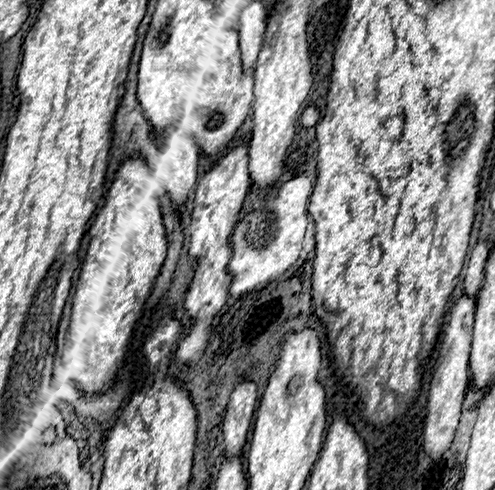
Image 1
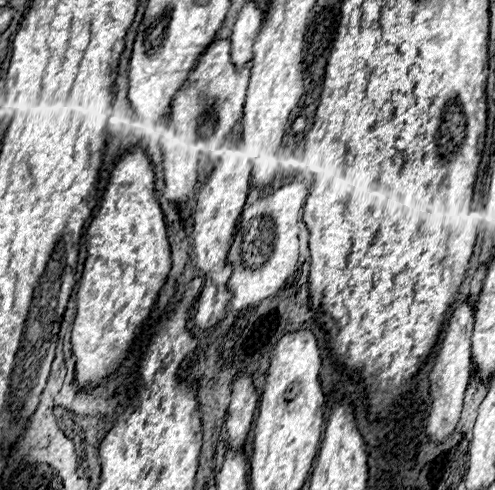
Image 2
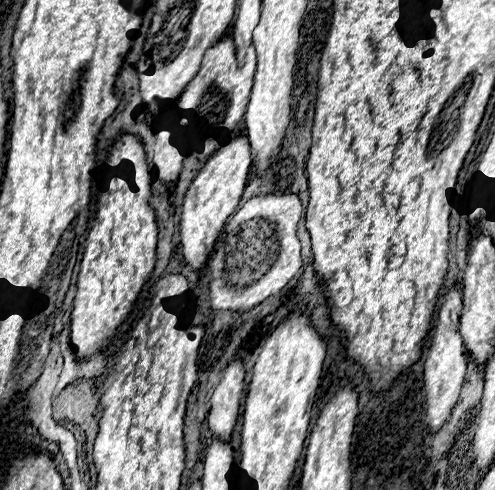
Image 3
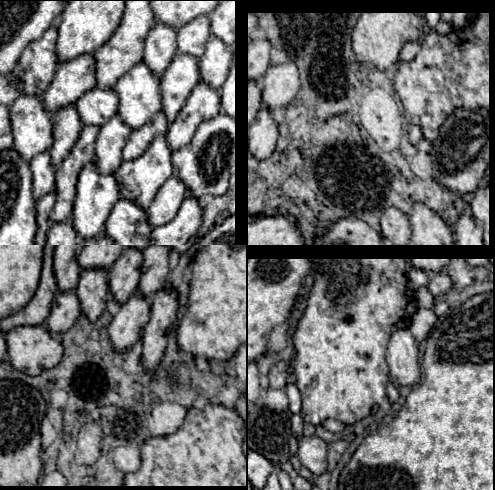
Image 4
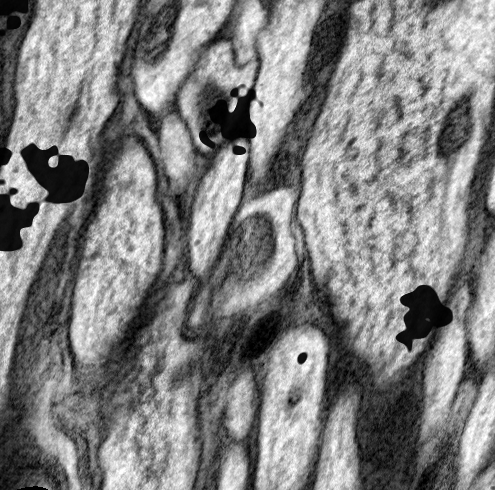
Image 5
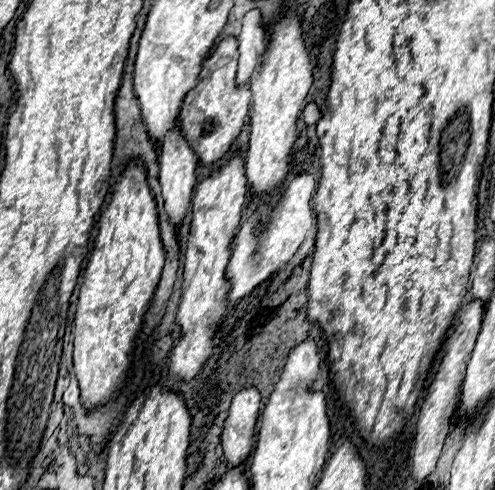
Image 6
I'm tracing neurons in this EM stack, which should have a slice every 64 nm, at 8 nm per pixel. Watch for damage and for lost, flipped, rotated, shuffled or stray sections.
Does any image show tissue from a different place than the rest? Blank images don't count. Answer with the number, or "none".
4

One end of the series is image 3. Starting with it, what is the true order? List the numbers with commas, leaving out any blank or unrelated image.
3, 5, 2, 1, 6

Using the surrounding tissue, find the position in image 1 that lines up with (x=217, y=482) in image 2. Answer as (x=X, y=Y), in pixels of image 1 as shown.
(x=211, y=480)

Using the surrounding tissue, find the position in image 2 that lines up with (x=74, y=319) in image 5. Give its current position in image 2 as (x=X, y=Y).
(x=76, y=323)

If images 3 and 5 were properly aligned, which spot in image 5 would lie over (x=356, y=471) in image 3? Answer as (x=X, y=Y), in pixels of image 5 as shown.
(x=360, y=464)

